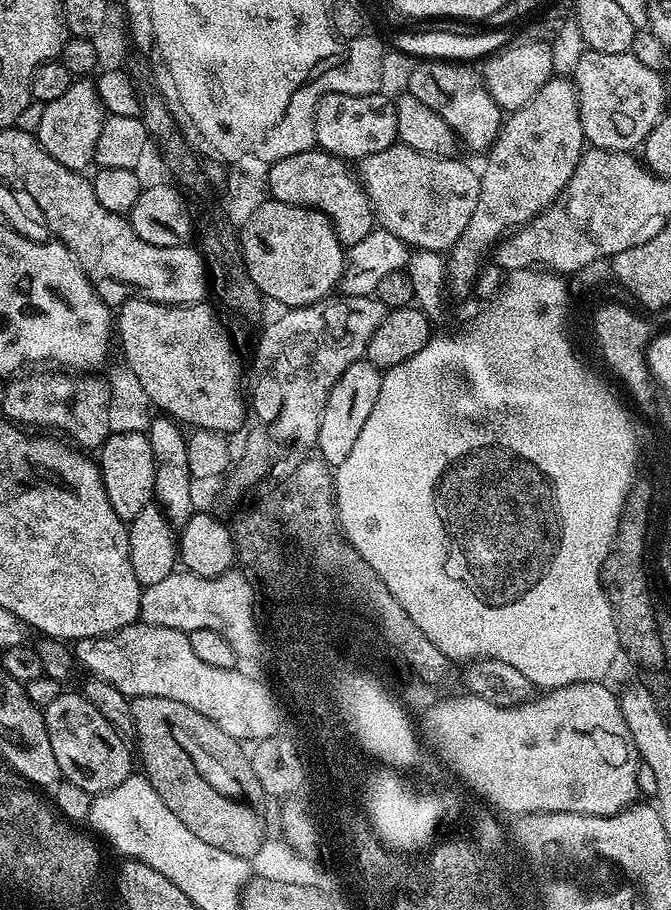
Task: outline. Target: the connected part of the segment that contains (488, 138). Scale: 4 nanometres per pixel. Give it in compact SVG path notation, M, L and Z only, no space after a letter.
M425 59L416 65L408 76L406 91L437 112L452 127L453 133L464 139L466 147L481 153L490 149L502 127L502 109L488 93L483 75L464 62Z

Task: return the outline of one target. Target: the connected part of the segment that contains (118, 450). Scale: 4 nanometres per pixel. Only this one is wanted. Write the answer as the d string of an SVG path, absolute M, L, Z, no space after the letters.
M143 431L111 433L98 449L98 467L106 498L110 500L114 514L118 514L122 521L131 522L138 510L142 510L153 499L156 490L156 463L147 435Z

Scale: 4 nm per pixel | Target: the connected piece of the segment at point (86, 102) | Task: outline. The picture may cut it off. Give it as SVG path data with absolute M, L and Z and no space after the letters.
M88 78L73 79L70 90L54 98L54 102L44 105L42 122L35 130L35 137L41 146L54 158L70 170L83 173L87 164L94 161L94 146L98 142L98 134L102 134L102 126L106 119L104 104L94 91L94 84Z

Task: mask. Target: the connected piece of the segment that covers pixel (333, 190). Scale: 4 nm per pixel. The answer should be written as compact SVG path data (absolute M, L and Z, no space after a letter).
M313 150L302 154L290 154L290 158L271 161L269 168L272 169L266 172L267 195L278 202L295 204L301 209L323 212L331 220L333 228L336 229L336 237L339 238L341 244L345 246L357 244L362 242L362 238L366 238L366 234L372 232L374 227L372 202L363 183L354 175L353 169L351 172L348 169L351 167L339 156L331 156L323 150Z

